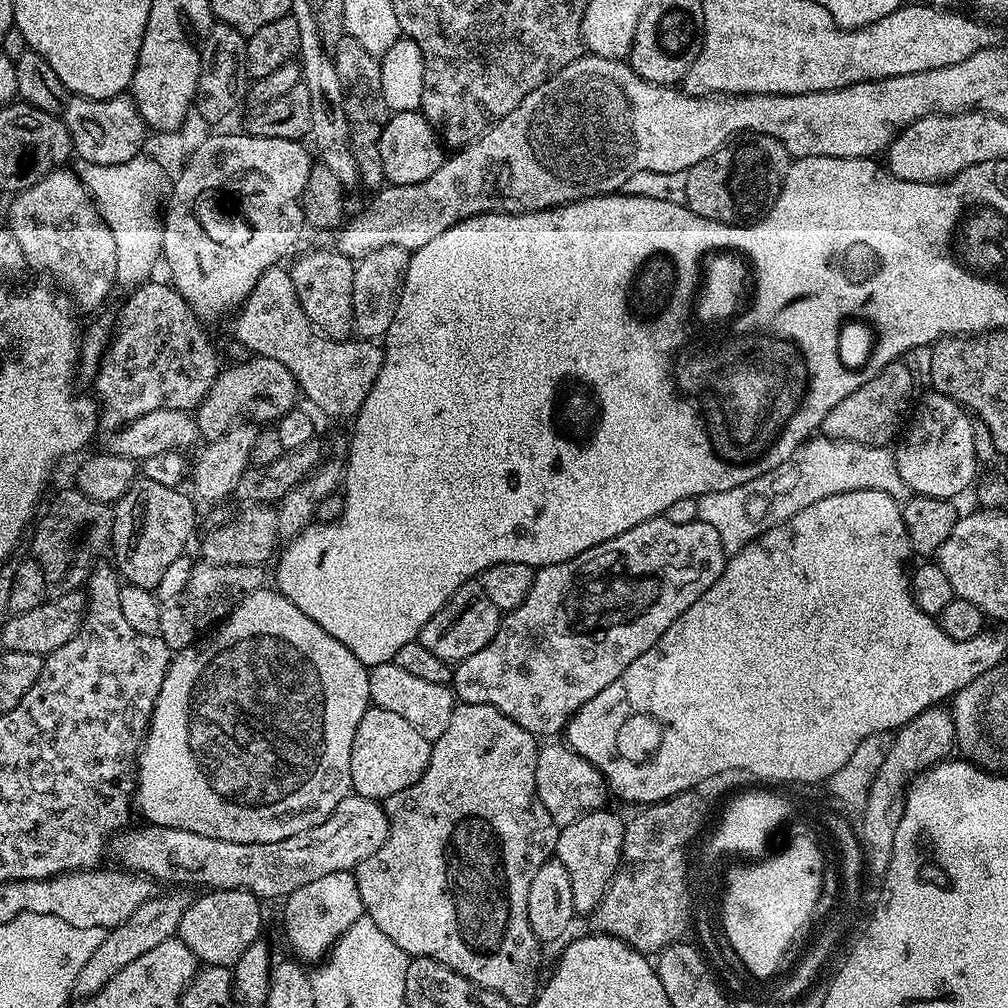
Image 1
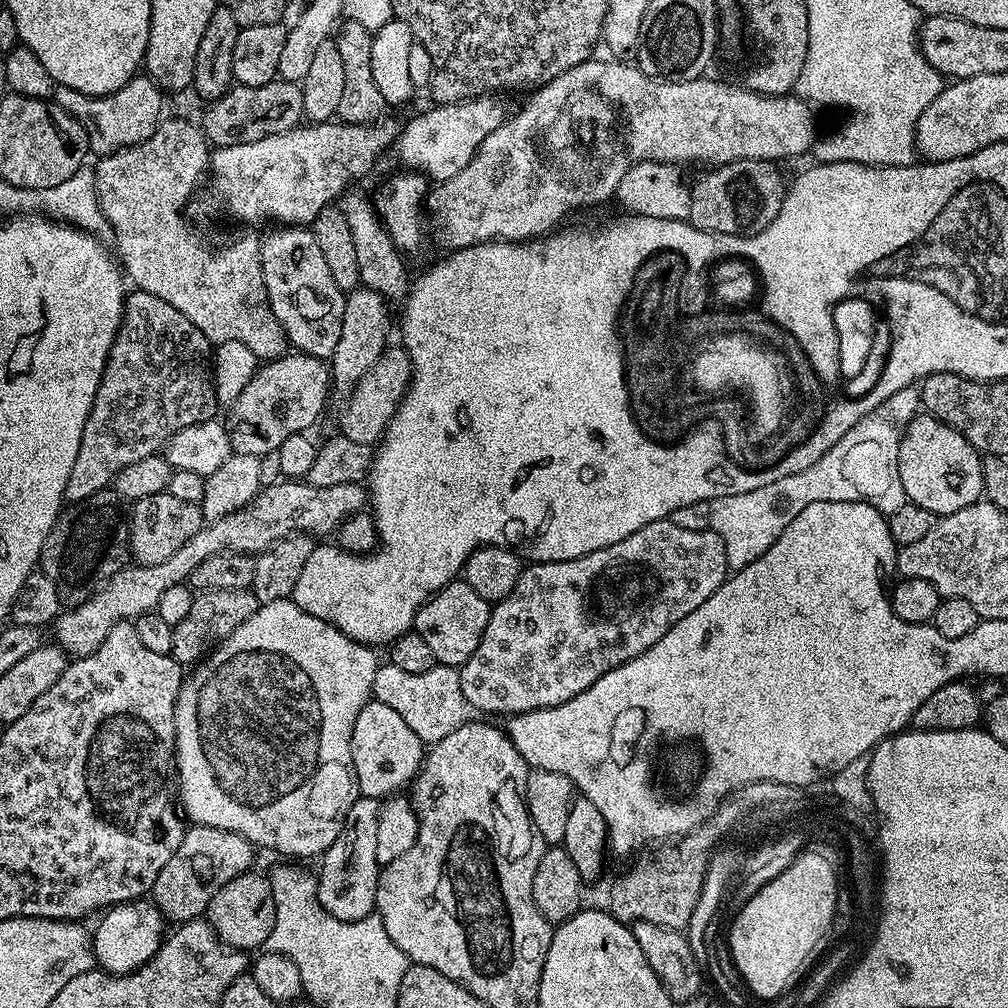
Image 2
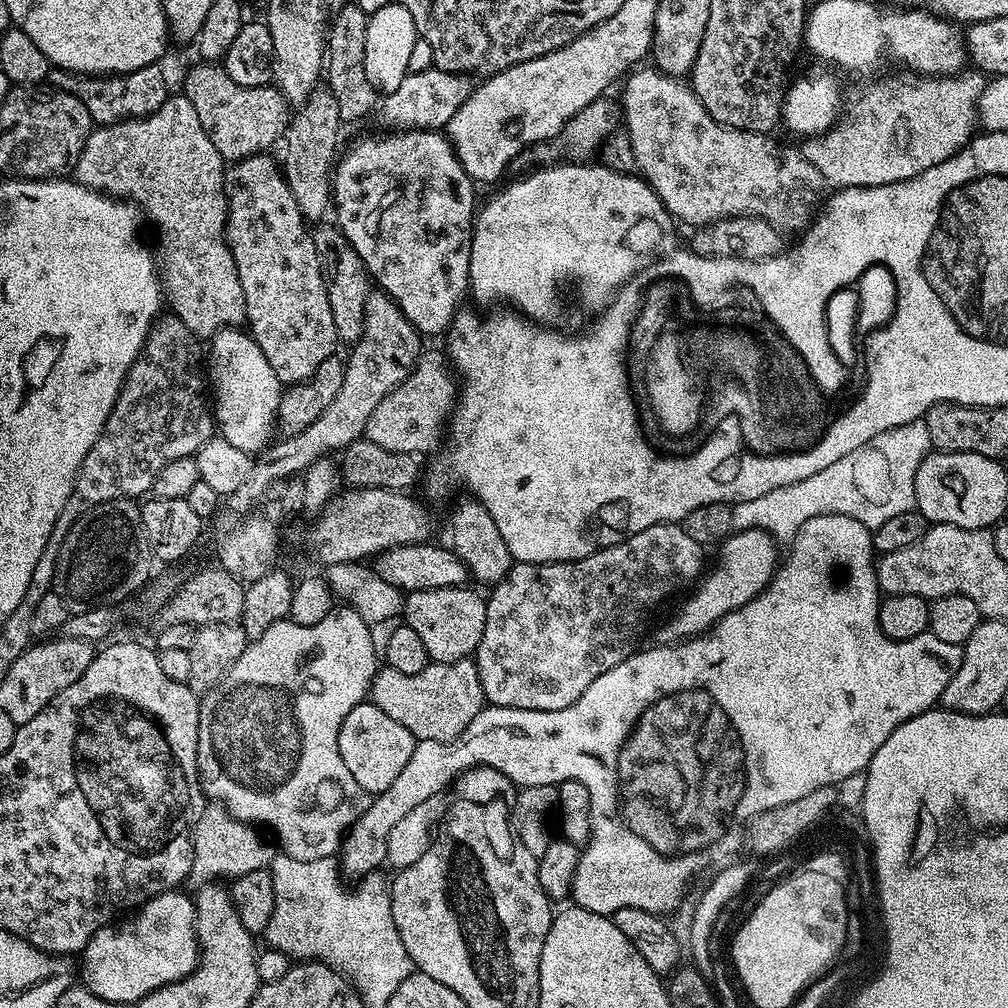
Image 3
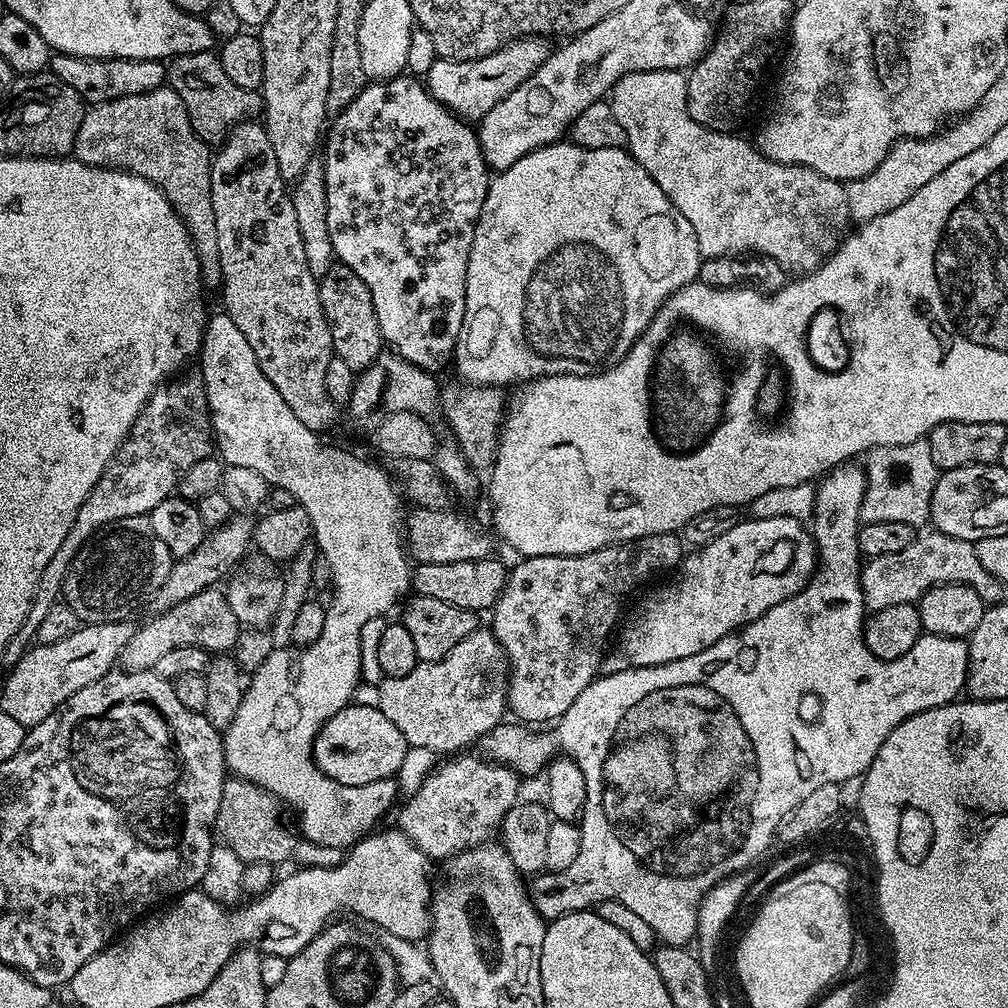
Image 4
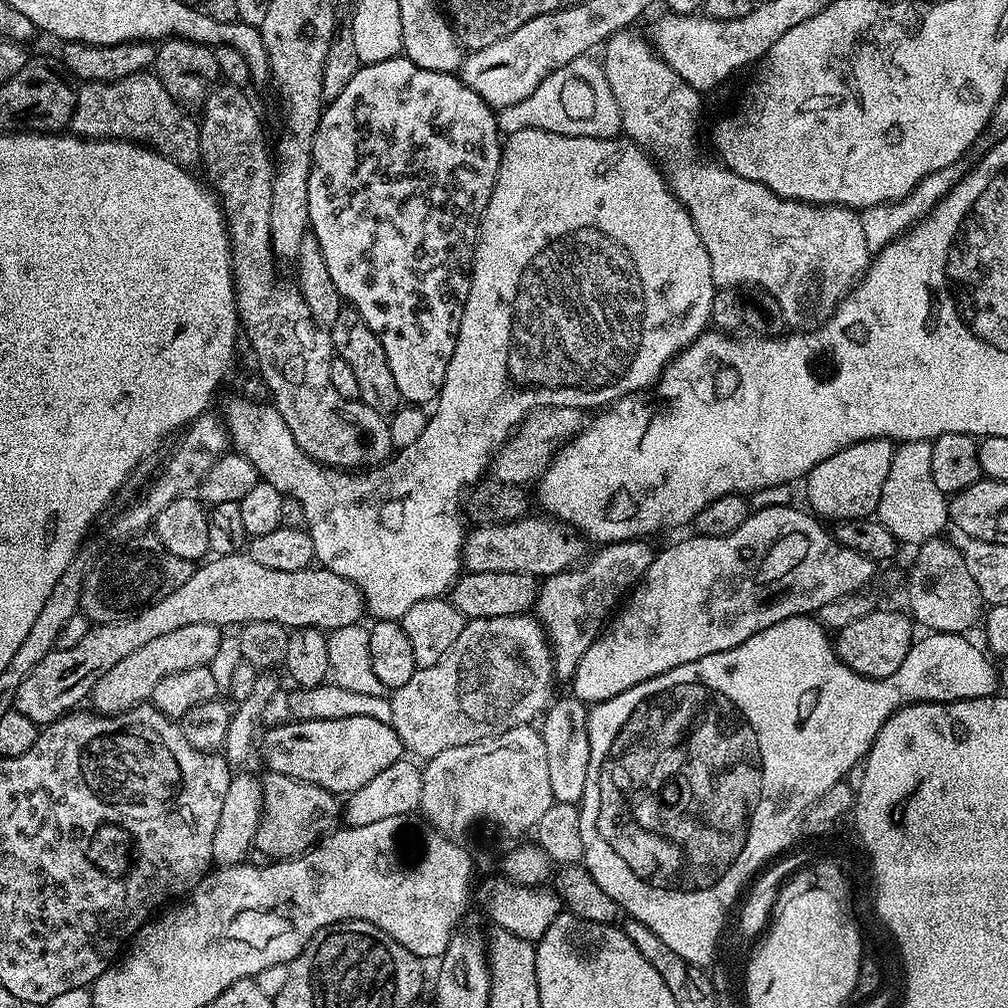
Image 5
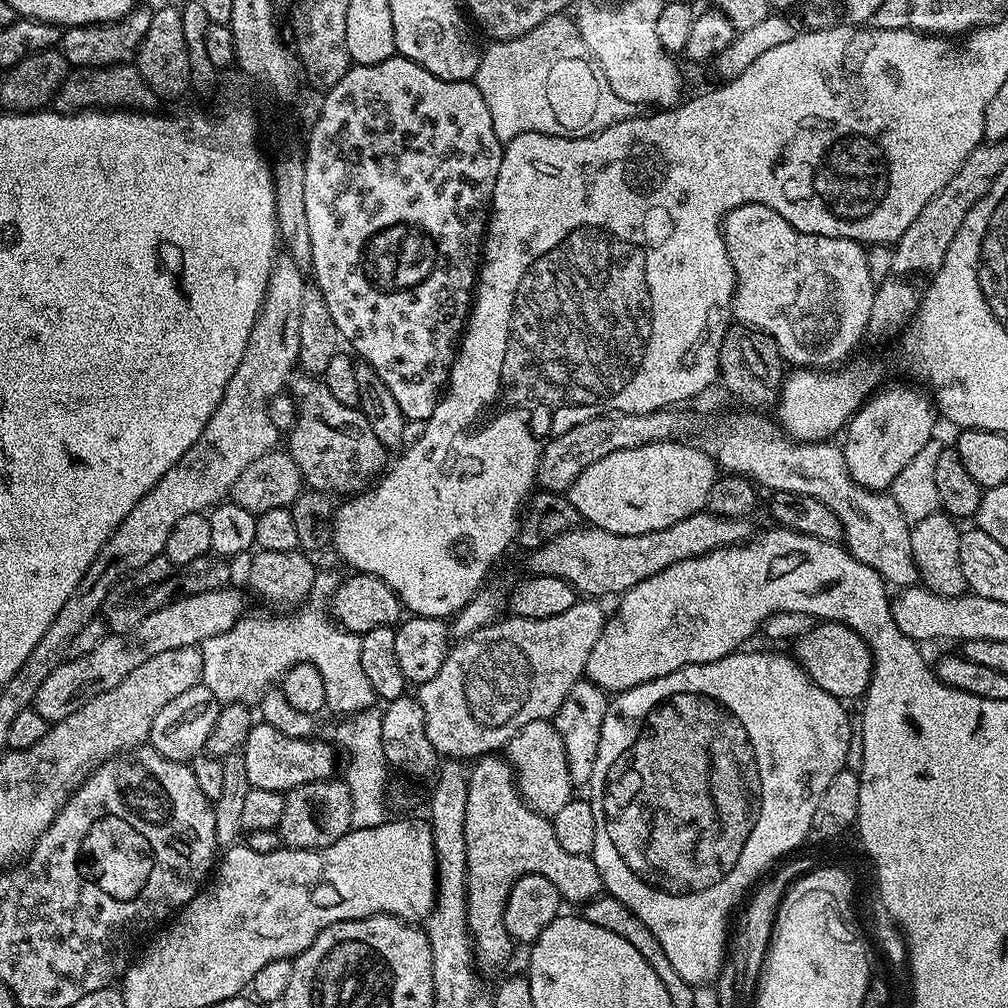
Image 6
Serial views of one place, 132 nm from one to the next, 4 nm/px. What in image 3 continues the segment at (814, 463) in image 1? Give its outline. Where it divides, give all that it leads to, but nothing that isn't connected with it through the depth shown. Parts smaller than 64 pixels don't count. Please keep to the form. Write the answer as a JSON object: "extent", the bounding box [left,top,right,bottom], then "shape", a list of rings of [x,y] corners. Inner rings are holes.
{"extent":[732,419,931,542],"shape":[[[923,419],[891,428],[870,438],[870,442],[858,446],[858,450],[850,450],[846,458],[838,458],[838,462],[826,466],[826,470],[818,470],[818,474],[810,474],[810,478],[802,478],[802,482],[794,482],[790,486],[770,490],[770,494],[762,494],[762,498],[750,498],[743,500],[741,504],[732,504],[732,527],[736,530],[757,528],[768,533],[773,541],[791,542],[801,526],[810,518],[818,518],[822,514],[842,514],[874,530],[889,518],[906,514],[916,508],[914,478],[918,474],[918,466],[924,461],[924,457],[931,448],[930,430],[924,425]]]}

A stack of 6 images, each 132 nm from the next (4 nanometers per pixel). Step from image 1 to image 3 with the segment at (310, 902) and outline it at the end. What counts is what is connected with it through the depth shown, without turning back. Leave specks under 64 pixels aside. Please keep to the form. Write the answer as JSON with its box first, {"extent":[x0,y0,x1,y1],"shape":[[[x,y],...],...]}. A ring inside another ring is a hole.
{"extent":[338,774,453,878],"shape":[[[398,774],[398,778],[394,778],[394,782],[390,782],[390,786],[386,791],[379,793],[375,797],[376,800],[367,805],[361,811],[360,816],[348,829],[348,835],[344,838],[344,843],[340,845],[338,853],[339,867],[345,873],[356,876],[355,878],[363,878],[370,872],[377,871],[385,863],[388,855],[388,847],[390,846],[390,833],[394,831],[394,826],[402,819],[406,818],[406,814],[410,814],[410,810],[414,810],[414,806],[422,806],[422,802],[426,802],[426,798],[434,798],[443,793],[443,788],[448,788],[453,783],[448,776],[403,776]]]}

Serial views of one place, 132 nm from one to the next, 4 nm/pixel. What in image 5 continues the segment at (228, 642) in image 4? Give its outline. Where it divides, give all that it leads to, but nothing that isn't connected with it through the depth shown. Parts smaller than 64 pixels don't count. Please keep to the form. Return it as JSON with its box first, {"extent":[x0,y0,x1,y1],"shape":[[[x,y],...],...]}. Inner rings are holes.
{"extent":[90,624,222,716],"shape":[[[191,624],[181,626],[171,634],[162,634],[146,642],[146,646],[138,646],[134,654],[126,654],[122,662],[118,662],[98,682],[90,693],[90,704],[95,711],[106,715],[115,716],[117,712],[128,712],[137,704],[151,701],[154,688],[162,678],[170,674],[178,674],[182,670],[203,668],[211,665],[214,654],[218,654],[218,646],[222,639],[221,629],[215,624]]]}

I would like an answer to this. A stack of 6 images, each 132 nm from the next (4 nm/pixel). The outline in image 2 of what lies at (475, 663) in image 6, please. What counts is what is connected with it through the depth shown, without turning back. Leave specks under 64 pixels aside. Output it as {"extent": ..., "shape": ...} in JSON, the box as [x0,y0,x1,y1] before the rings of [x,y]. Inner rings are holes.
{"extent":[372,662,470,742],"shape":[[[390,662],[381,663],[374,674],[372,694],[375,700],[390,706],[390,710],[398,710],[406,726],[410,726],[410,730],[414,730],[414,734],[418,734],[424,742],[435,742],[446,738],[446,734],[464,724],[470,716],[470,709],[464,697],[464,683],[460,681],[459,671],[452,666],[437,666],[422,674],[406,674],[406,670],[398,670],[398,666]]]}

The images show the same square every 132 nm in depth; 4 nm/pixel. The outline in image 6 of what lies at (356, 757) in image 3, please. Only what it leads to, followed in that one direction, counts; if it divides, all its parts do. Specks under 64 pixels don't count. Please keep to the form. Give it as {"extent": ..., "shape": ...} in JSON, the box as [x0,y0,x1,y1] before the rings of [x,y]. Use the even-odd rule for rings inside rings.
{"extent":[242,722,338,794],"shape":[[[263,722],[253,723],[242,749],[251,787],[285,794],[291,788],[329,779],[335,773],[336,754],[338,758],[337,749],[331,743],[323,744],[320,738],[294,738]]]}

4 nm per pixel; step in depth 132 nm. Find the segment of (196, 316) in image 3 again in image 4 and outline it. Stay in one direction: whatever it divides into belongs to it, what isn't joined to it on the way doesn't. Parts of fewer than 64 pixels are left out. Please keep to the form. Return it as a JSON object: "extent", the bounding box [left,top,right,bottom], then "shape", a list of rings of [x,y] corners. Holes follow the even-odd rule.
{"extent":[72,86,219,285],"shape":[[[167,86],[146,94],[130,94],[110,102],[91,105],[78,126],[72,147],[75,159],[91,168],[119,168],[146,178],[164,191],[180,221],[192,236],[200,259],[200,275],[205,285],[219,285],[218,226],[214,226],[214,202],[210,202],[212,157],[209,145],[190,126],[182,98]]]}

